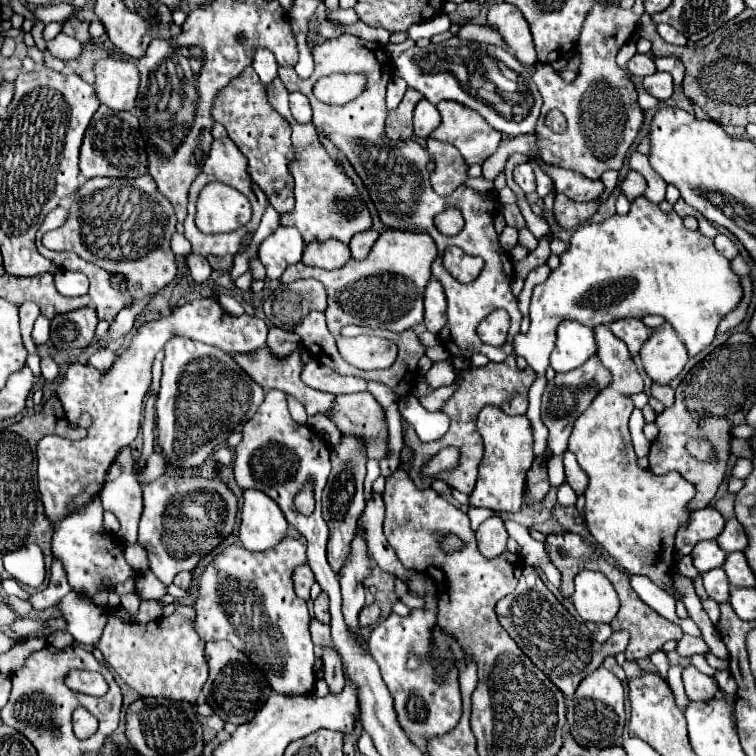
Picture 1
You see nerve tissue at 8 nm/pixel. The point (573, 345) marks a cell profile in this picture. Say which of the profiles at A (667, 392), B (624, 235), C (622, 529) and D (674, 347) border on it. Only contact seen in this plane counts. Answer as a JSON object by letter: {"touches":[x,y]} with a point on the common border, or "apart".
{"A":"apart","B":{"touches":[556,334]},"C":{"touches":[595,342]},"D":"apart"}

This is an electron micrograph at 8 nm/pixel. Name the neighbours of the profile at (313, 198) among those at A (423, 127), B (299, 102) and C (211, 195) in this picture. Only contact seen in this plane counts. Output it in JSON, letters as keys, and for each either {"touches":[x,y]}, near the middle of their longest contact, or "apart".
{"A":"apart","B":{"touches":[292,114]},"C":"apart"}

